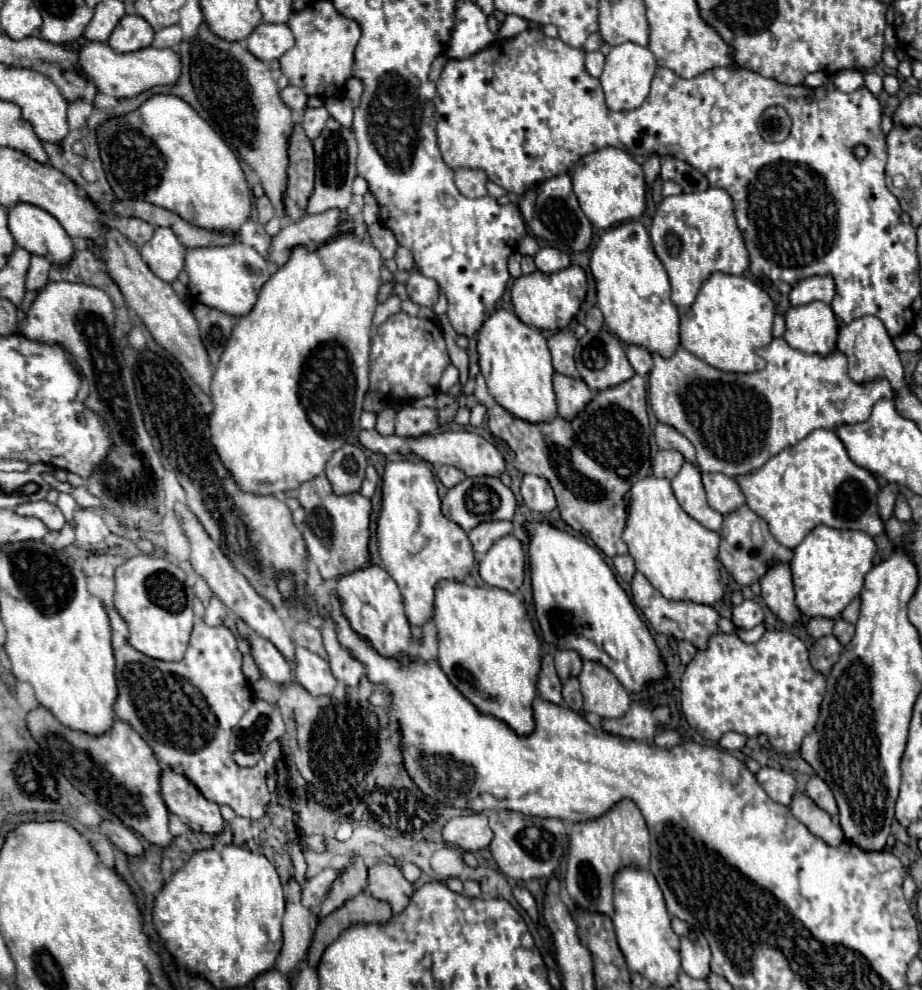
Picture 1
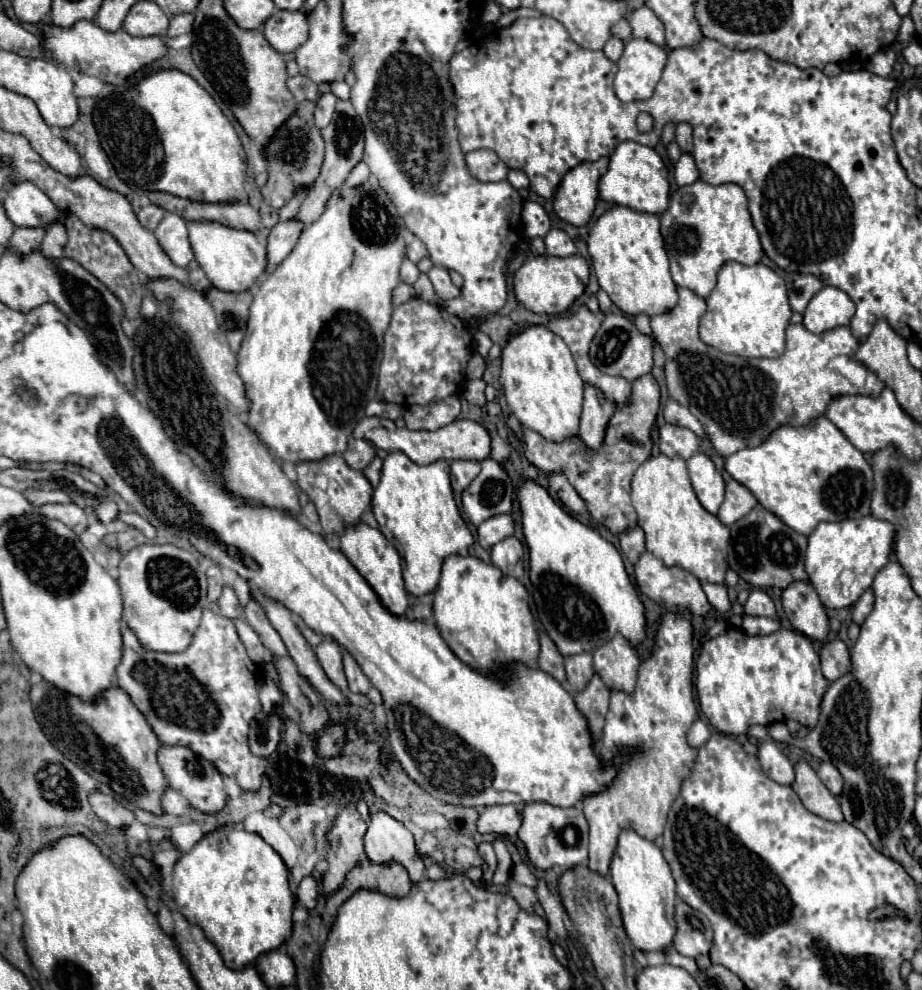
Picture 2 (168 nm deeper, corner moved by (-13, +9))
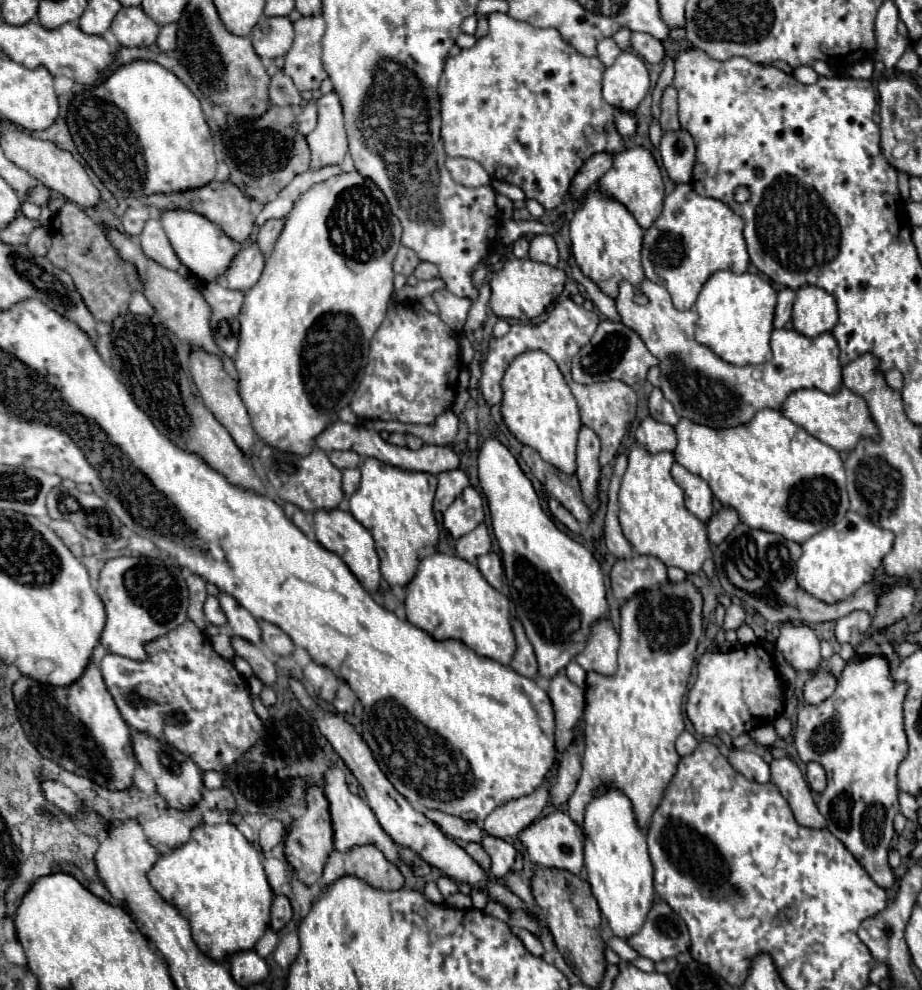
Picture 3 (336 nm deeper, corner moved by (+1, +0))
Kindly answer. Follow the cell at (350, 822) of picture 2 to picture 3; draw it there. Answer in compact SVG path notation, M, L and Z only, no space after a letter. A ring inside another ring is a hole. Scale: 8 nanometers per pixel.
M308 786L304 794L306 810L300 818L292 820L288 826L288 836L284 842L284 854L288 864L294 868L296 878L302 880L306 886L316 884L316 880L322 876L322 866L326 864L326 854L334 850L332 834L330 834L330 810L326 810L326 796L322 794L322 788Z

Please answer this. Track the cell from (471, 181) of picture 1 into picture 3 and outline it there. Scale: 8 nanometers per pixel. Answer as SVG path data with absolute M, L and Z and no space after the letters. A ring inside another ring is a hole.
M446 158L446 168L450 170L452 178L462 186L490 184L490 176L486 174L486 170L470 158Z

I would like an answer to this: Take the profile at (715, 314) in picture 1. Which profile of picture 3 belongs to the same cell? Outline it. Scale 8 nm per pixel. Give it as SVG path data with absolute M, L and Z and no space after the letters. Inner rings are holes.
M720 270L714 272L698 300L696 300L696 312L698 312L698 322L696 322L696 340L704 346L708 346L714 354L718 354L722 360L736 364L736 366L746 366L746 364L764 364L772 358L770 350L770 334L772 334L772 320L774 320L774 308L776 308L776 290L772 288L770 282L762 280L758 274L734 274L730 270Z

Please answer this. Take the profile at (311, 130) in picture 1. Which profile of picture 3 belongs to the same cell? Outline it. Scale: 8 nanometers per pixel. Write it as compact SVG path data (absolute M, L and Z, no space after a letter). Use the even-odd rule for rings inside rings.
M314 100L306 102L302 112L298 114L296 122L294 122L294 128L302 134L302 136L308 136L316 126L316 106L314 106Z

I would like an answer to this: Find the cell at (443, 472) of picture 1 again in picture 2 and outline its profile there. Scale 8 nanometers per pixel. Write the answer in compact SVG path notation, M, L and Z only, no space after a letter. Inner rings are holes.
M452 461L450 463L452 489L458 491L458 493L464 491L478 473L480 473L480 463L478 461Z

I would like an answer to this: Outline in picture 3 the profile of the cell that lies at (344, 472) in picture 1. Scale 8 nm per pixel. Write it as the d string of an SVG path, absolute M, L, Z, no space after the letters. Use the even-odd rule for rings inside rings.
M330 452L330 462L340 468L340 470L346 470L346 468L356 468L360 466L362 458L356 454L356 452Z

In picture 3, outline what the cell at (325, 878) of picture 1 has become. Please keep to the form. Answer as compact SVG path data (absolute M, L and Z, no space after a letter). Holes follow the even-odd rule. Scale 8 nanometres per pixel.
M286 896L274 898L272 908L270 908L270 924L268 924L268 928L278 932L290 918L292 918L292 908L290 908L288 898Z

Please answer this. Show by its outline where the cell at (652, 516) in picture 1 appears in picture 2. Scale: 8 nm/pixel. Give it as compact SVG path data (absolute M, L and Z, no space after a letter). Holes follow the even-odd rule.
M650 457L632 477L632 505L638 515L638 525L646 533L646 549L652 551L668 567L682 567L700 581L724 583L728 571L726 557L722 555L718 541L728 541L728 527L710 515L690 485L686 463L680 457Z

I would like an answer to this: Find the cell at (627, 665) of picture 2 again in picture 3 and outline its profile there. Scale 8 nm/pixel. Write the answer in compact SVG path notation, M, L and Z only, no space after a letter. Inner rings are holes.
M600 618L590 626L590 638L586 648L576 656L576 662L586 670L598 670L600 674L614 674L618 654L618 632L610 618Z

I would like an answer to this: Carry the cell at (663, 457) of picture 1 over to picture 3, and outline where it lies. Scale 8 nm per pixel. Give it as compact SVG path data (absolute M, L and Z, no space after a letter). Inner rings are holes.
M646 416L640 422L640 426L636 428L636 440L646 450L650 450L652 454L654 452L664 452L664 450L672 452L676 448L676 432L674 432L674 428L670 424L654 420L652 416Z

